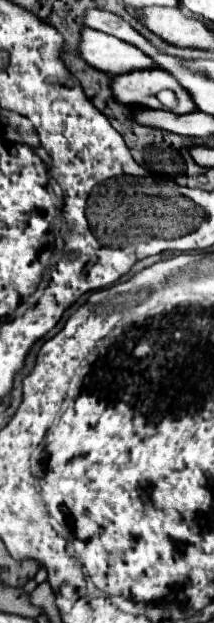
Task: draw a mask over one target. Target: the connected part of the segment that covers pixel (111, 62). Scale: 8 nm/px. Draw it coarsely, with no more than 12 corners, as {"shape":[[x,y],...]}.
{"shape":[[83,29],[79,53],[105,73],[153,67],[135,45]]}

